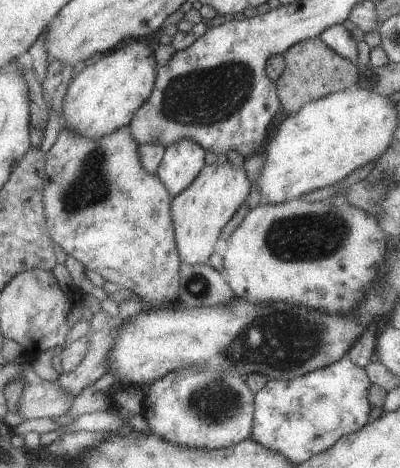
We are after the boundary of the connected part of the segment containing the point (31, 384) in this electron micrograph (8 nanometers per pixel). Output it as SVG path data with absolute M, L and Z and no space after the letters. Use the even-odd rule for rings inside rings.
M27 364L26 379L24 382L24 391L21 395L20 411L18 414L24 415L26 419L60 417L68 413L72 400L76 397L69 394L60 384L58 380L48 381L40 378L36 372Z

